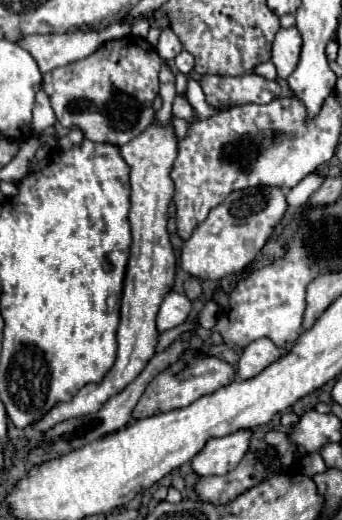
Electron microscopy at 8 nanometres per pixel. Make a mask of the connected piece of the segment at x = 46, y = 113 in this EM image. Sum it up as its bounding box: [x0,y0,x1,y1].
[31,90,55,134]

